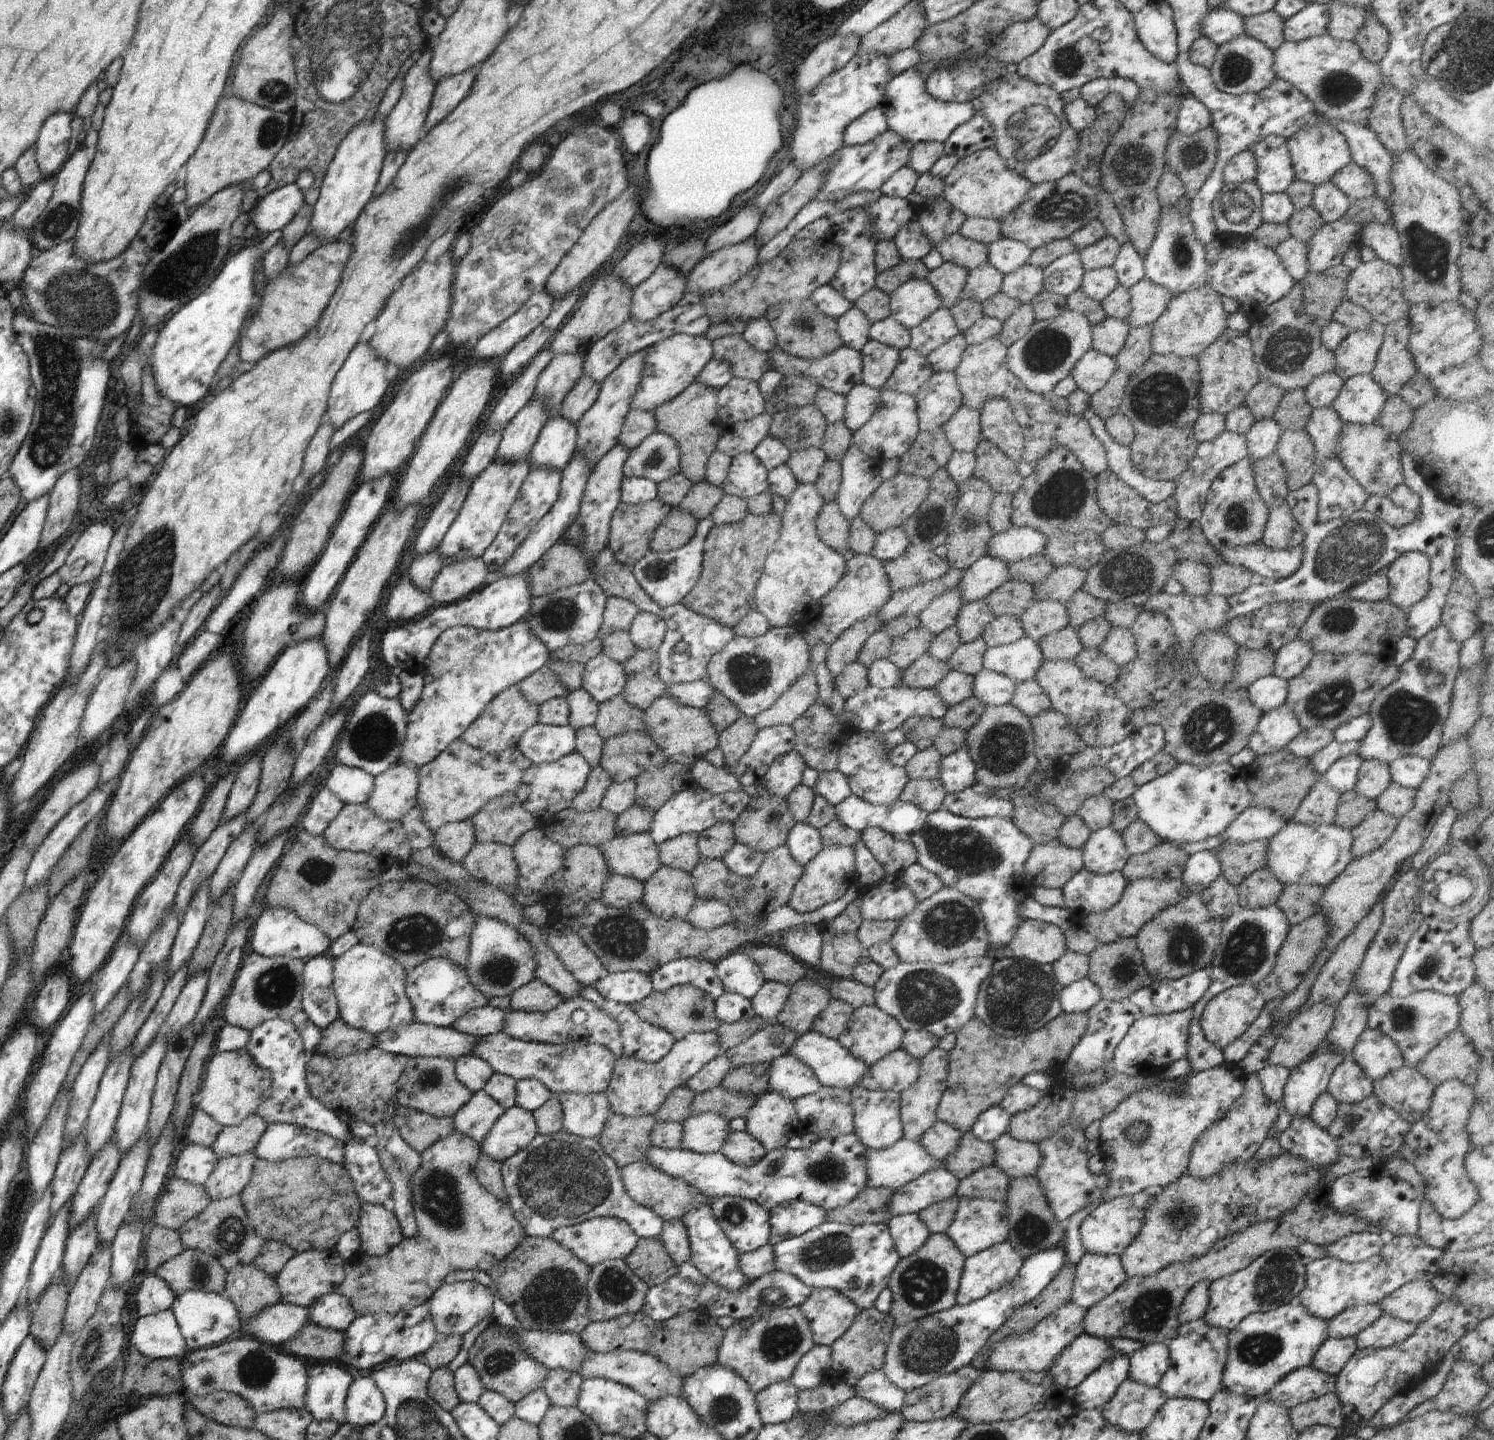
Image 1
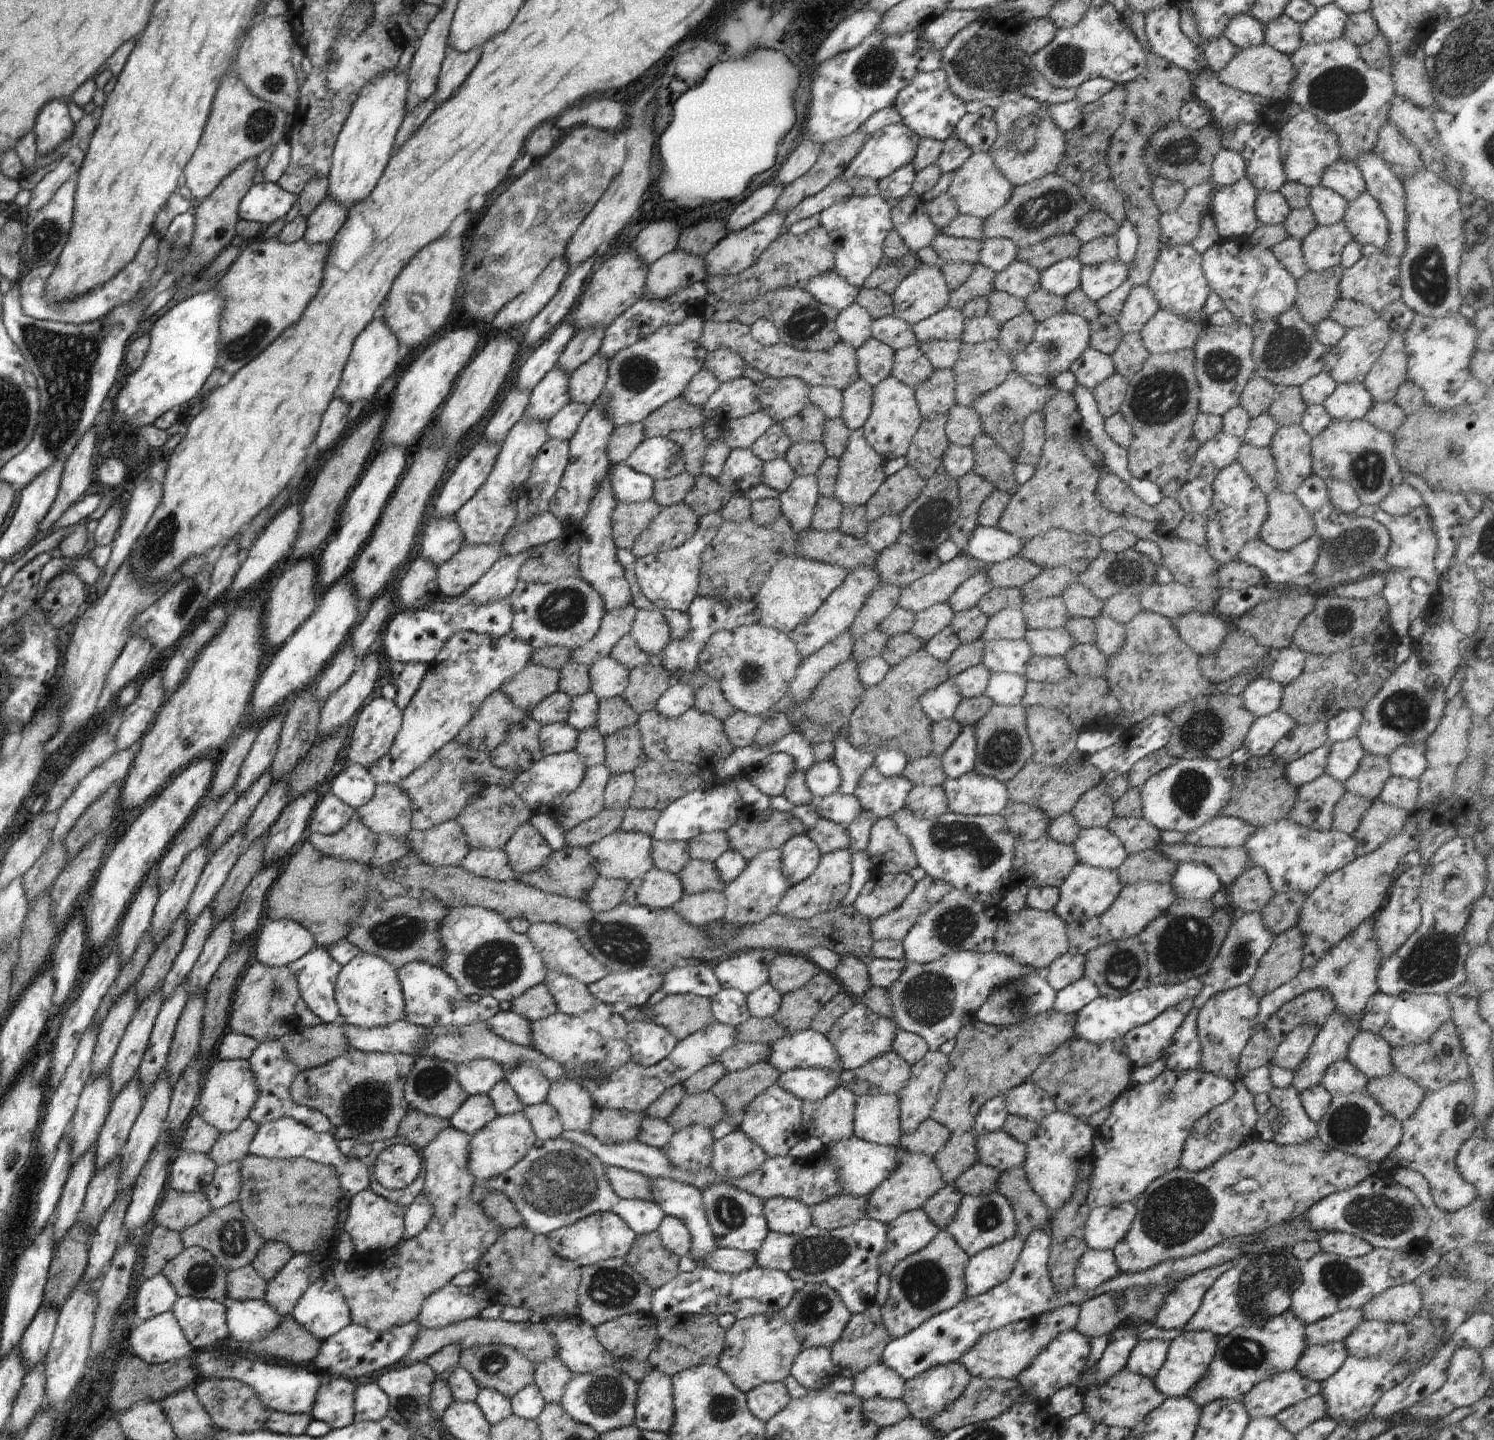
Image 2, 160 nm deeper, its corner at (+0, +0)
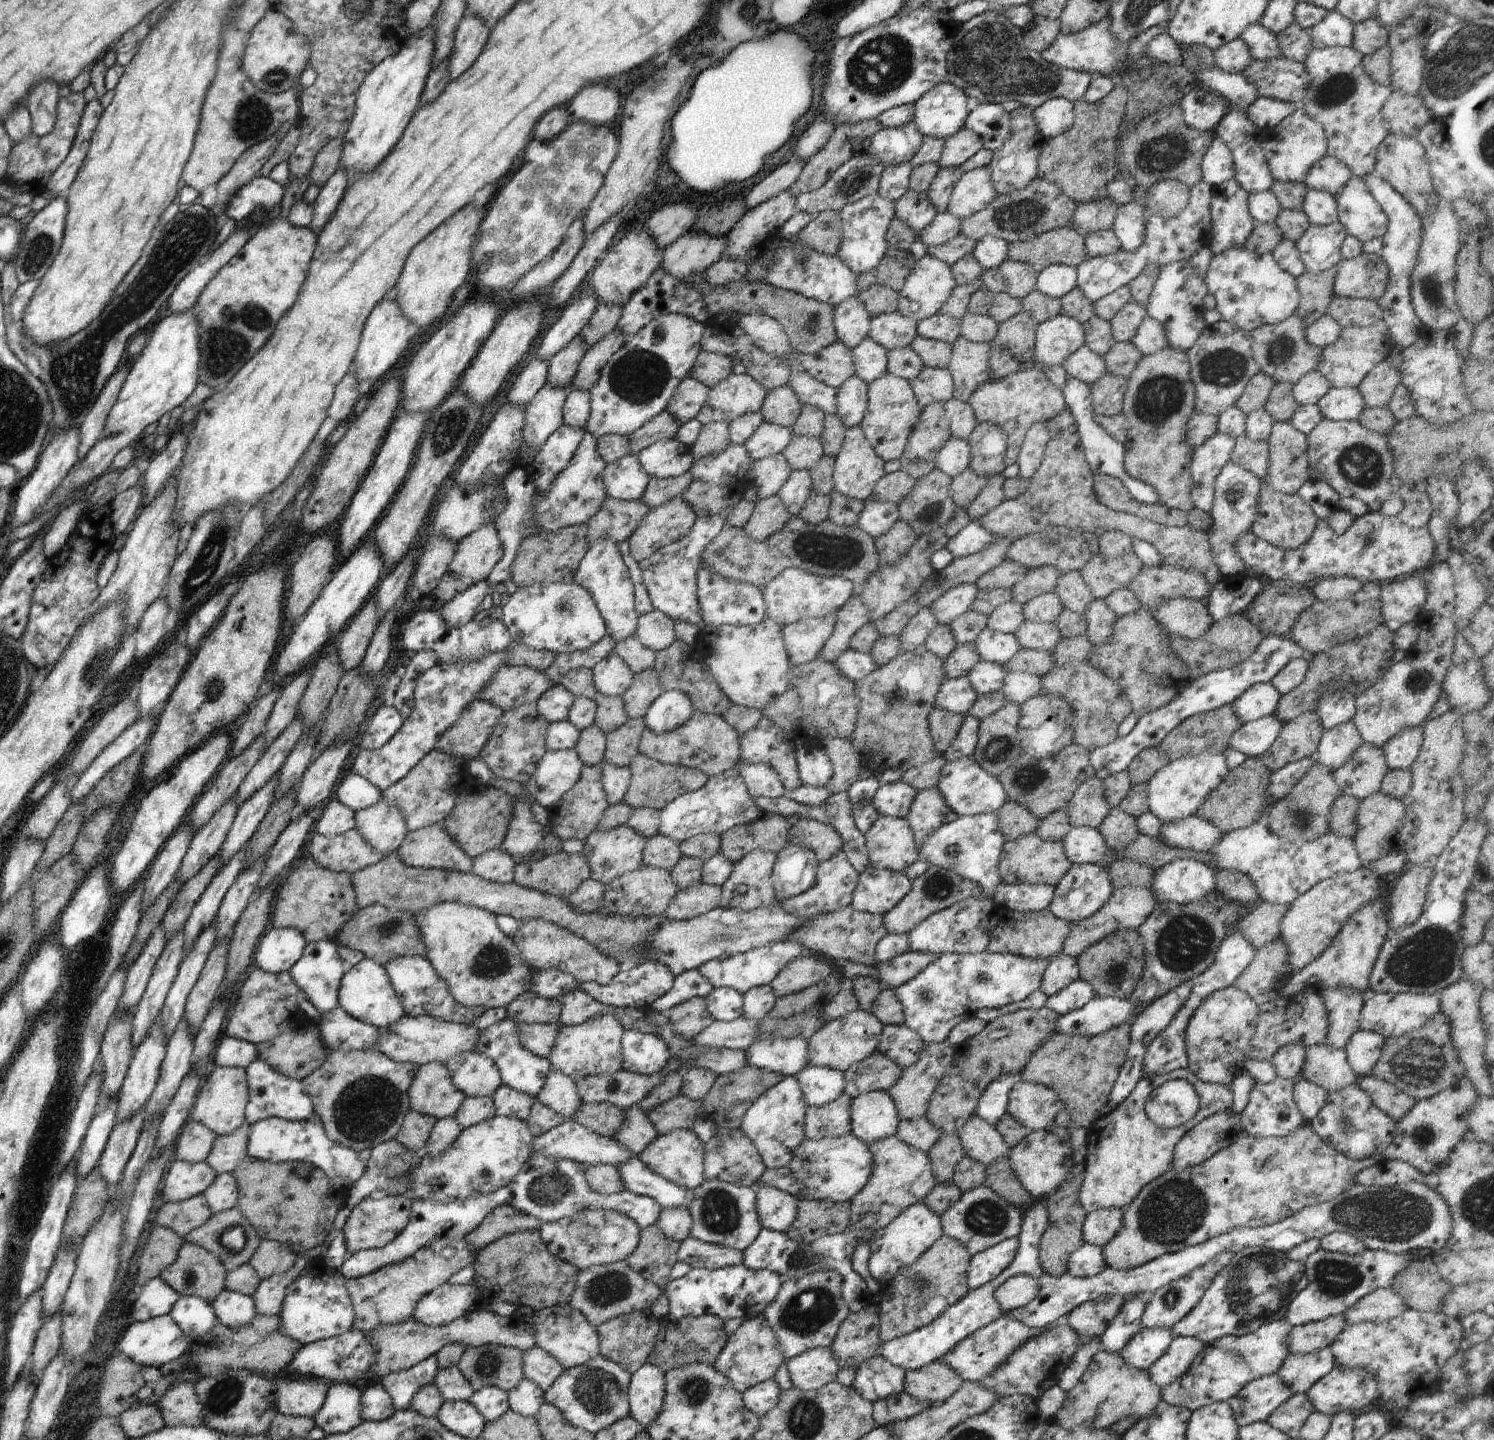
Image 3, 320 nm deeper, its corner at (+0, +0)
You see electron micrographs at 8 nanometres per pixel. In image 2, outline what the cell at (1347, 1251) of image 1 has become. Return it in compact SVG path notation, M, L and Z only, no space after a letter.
M1334 1231L1319 1238L1323 1252L1358 1258L1374 1250L1373 1246L1363 1238L1353 1234Z

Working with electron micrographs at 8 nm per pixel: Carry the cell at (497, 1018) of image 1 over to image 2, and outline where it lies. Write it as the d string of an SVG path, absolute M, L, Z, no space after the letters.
M514 1011L496 1013L487 1023L494 1034L508 1042L523 1047L533 1048L532 1031L530 1023L518 1016Z

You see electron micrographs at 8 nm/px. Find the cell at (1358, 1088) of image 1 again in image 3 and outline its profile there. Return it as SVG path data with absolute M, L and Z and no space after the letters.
M1324 1043L1307 1046L1301 1077L1332 1092L1357 1082L1357 1074L1351 1069L1345 1049L1337 1049Z

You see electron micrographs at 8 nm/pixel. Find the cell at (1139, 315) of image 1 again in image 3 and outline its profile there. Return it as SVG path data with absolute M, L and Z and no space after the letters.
M1129 301L1110 320L1111 331L1116 342L1128 342L1147 316L1146 307Z

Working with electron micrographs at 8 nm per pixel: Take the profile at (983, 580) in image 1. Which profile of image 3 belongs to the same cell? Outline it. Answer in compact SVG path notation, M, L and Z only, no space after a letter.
M960 583L931 602L928 608L936 617L938 625L950 625L958 615L969 610L978 591L979 588L975 583Z

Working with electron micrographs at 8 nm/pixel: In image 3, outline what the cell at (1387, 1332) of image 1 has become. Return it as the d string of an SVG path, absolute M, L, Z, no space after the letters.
M1407 1308L1401 1315L1394 1317L1388 1322L1375 1324L1373 1322L1364 1321L1348 1325L1340 1334L1338 1334L1338 1336L1334 1339L1334 1342L1329 1347L1334 1355L1335 1366L1347 1369L1362 1369L1376 1378L1378 1384L1380 1385L1377 1389L1377 1400L1379 1404L1382 1404L1385 1407L1394 1406L1396 1408L1408 1408L1408 1406L1410 1406L1410 1404L1412 1404L1417 1398L1433 1395L1439 1391L1436 1387L1438 1386L1438 1378L1441 1373L1441 1368L1444 1368L1446 1361L1449 1358L1452 1358L1456 1354L1456 1351L1459 1351L1459 1346L1463 1340L1463 1336L1463 1326L1457 1318L1445 1315L1442 1312L1417 1311Z

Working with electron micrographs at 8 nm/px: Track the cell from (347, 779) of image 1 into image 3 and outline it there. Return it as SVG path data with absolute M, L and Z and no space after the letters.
M352 771L344 777L340 786L336 788L336 798L355 813L378 804L382 800L381 796L379 788Z

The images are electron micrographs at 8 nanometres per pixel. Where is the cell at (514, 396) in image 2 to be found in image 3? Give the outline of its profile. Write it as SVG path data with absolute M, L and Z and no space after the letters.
M534 358L526 364L508 392L506 403L528 406L536 393L547 383L549 362L548 359Z

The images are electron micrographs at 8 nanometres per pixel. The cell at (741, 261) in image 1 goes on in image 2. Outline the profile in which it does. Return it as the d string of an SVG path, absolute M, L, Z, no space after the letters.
M772 209L764 214L762 218L755 220L750 226L726 234L708 254L705 254L708 276L737 275L749 269L770 246L770 243L774 242L782 234L784 224L785 214L779 213L779 210Z

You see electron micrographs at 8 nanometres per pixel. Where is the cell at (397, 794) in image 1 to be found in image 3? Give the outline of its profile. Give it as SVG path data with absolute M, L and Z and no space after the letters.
M384 800L356 812L355 829L383 855L397 851L410 831L401 811Z

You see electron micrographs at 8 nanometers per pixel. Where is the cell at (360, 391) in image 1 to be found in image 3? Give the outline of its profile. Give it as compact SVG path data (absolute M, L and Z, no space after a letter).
M382 299L368 315L364 328L361 332L360 344L358 345L354 360L350 365L349 372L362 380L376 380L390 370L404 348L408 346L408 328L410 319L402 312L400 305L394 299Z

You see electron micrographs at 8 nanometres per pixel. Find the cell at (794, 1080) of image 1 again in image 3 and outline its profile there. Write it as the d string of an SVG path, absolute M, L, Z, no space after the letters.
M806 1067L795 1077L808 1105L821 1107L844 1093L843 1071L828 1067Z

